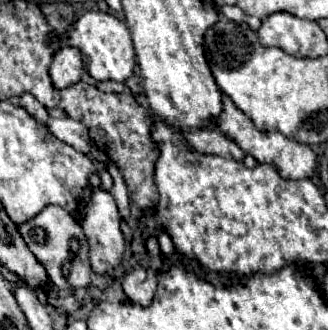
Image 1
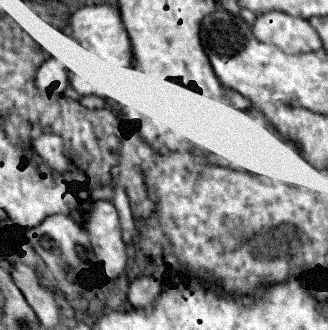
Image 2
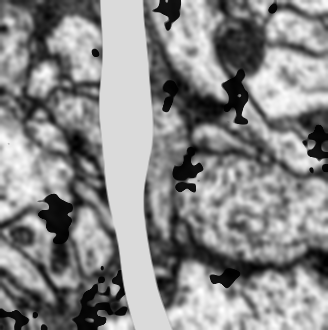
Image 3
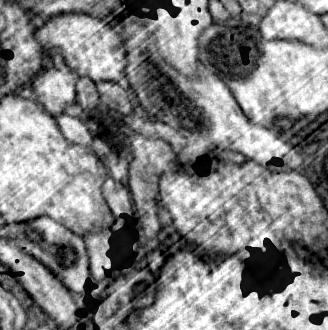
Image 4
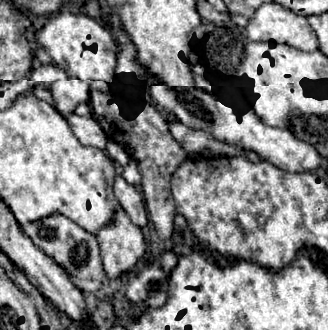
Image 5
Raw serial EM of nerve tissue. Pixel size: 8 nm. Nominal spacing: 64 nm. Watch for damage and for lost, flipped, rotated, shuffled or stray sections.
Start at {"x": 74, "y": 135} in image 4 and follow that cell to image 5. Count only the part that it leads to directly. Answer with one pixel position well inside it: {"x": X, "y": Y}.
{"x": 87, "y": 129}

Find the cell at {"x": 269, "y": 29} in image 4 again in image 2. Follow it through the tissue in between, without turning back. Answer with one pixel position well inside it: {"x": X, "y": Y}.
{"x": 290, "y": 37}

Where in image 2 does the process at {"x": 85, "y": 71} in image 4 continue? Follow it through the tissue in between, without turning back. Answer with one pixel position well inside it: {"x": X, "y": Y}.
{"x": 106, "y": 48}

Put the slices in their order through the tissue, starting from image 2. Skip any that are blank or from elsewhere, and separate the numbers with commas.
2, 1, 3, 5, 4

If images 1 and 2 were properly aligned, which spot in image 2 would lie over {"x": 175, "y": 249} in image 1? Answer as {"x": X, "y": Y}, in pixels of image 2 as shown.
{"x": 179, "y": 259}

